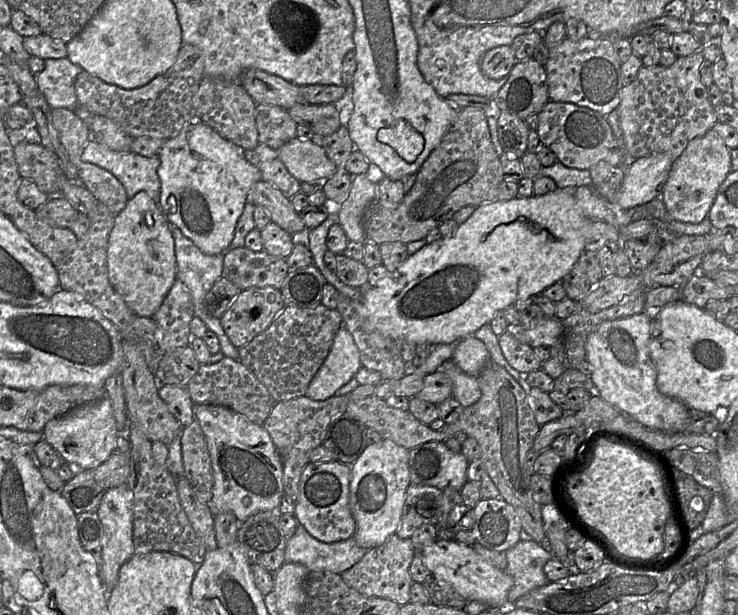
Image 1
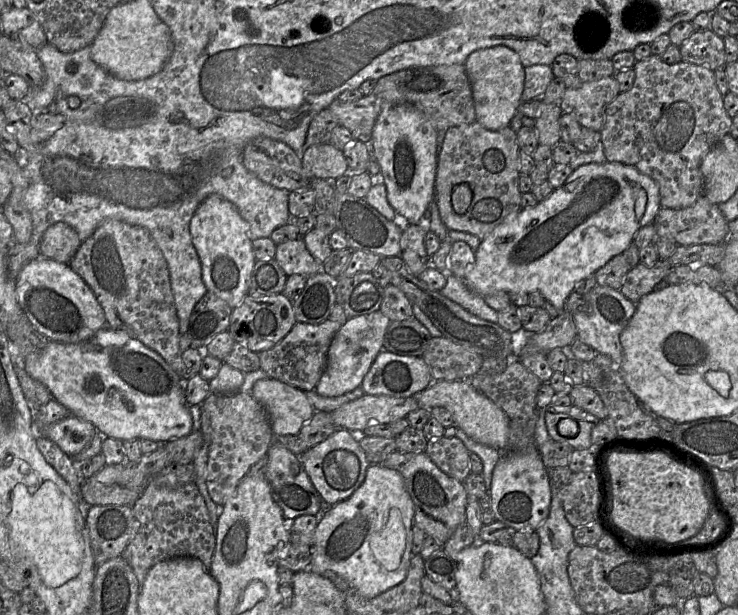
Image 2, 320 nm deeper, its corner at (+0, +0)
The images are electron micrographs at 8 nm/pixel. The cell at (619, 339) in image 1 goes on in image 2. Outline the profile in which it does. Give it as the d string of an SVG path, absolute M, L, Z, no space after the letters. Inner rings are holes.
M599 285L585 294L585 297L587 310L578 310L573 314L577 338L597 353L609 356L615 365L620 364L623 359L620 335L635 313L636 303L626 298L619 290Z

